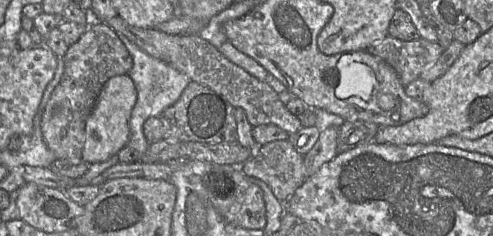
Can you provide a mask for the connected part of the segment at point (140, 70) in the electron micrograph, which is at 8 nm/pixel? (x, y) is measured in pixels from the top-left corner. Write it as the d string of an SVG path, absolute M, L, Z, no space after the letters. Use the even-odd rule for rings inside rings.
M116 32L116 34L133 59L133 66L128 75L134 82L137 91L137 100L129 119L130 137L126 146L134 149L138 153L138 161L141 161L150 145L143 132L144 122L149 117L159 117L166 108L174 104L190 83L191 79L186 74L151 57L132 43L123 33Z

